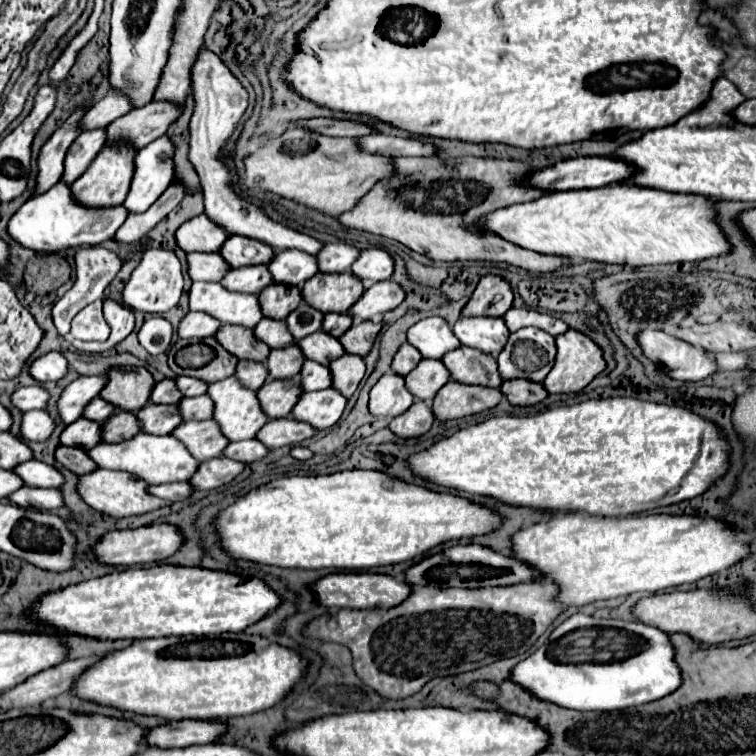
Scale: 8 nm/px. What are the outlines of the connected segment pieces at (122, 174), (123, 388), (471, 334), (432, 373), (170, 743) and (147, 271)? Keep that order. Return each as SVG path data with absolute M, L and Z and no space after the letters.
M123 144L115 150L113 150L113 146L105 146L97 154L97 158L91 162L91 166L85 170L85 174L81 178L77 178L77 182L71 184L73 200L77 200L77 204L89 206L89 208L119 206L125 200L131 178L133 178L133 156L135 156L135 150L129 144Z
M113 368L107 370L107 386L99 398L113 404L119 410L137 412L149 402L149 394L155 386L153 376L145 368Z
M459 318L453 332L463 346L477 348L491 356L497 356L509 338L503 318Z
M421 360L415 370L405 376L407 390L427 404L433 402L435 394L449 382L449 370L443 366L441 360Z
M177 720L145 732L145 744L155 748L185 748L193 744L209 744L225 734L227 726L215 720Z
M145 250L141 256L141 262L137 268L131 272L131 278L127 280L121 296L123 304L129 306L133 312L147 312L147 314L163 314L171 310L183 292L183 274L181 274L181 264L177 256L169 250Z

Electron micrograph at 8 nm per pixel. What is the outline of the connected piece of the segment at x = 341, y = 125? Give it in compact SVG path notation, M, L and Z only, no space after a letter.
M313 118L313 120L301 120L297 122L299 126L317 130L319 134L325 136L363 136L371 134L371 128L361 122L351 122L351 120L335 120L335 118Z

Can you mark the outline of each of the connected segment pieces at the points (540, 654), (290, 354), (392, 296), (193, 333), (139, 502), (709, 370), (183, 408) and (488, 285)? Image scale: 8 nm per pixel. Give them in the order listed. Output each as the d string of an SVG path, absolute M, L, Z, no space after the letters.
M573 614L563 624L559 624L547 638L547 642L529 654L525 660L511 668L509 680L517 686L529 690L537 700L551 702L569 710L625 710L631 706L647 704L675 692L681 686L681 670L673 660L675 650L669 636L643 622L623 622L623 620L603 620L587 614Z
M297 344L289 346L289 348L271 350L271 354L265 362L265 366L269 370L269 380L283 380L283 378L297 376L303 362L305 362L305 358Z
M385 280L385 282L377 282L371 288L367 288L363 296L359 298L359 302L351 306L349 314L359 322L375 320L381 314L397 308L401 302L403 302L401 286L395 284L393 280Z
M189 312L179 322L177 334L179 338L207 338L207 336L213 336L219 330L219 326L221 322L217 322L205 312Z
M93 470L89 474L83 474L79 476L79 482L77 482L77 492L81 496L81 500L101 512L101 514L107 514L107 516L113 516L113 518L125 518L125 516L137 516L137 514L145 514L145 512L151 512L151 510L157 510L161 506L167 506L171 502L163 502L161 498L155 498L151 494L147 494L147 484L139 478L133 478L131 474L127 472L115 472L115 470Z
M641 330L637 336L643 354L663 366L665 374L675 380L699 382L717 370L715 362L705 356L705 350L677 340L661 330Z
M207 394L203 396L193 396L193 398L183 398L179 404L179 414L181 418L187 420L207 420L213 416L213 402Z
M483 276L461 316L503 316L513 304L511 286L499 276Z

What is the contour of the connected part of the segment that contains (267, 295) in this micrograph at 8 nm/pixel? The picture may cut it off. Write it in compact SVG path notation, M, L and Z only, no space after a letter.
M271 284L259 294L261 312L265 318L285 320L301 302L301 292L295 286Z

